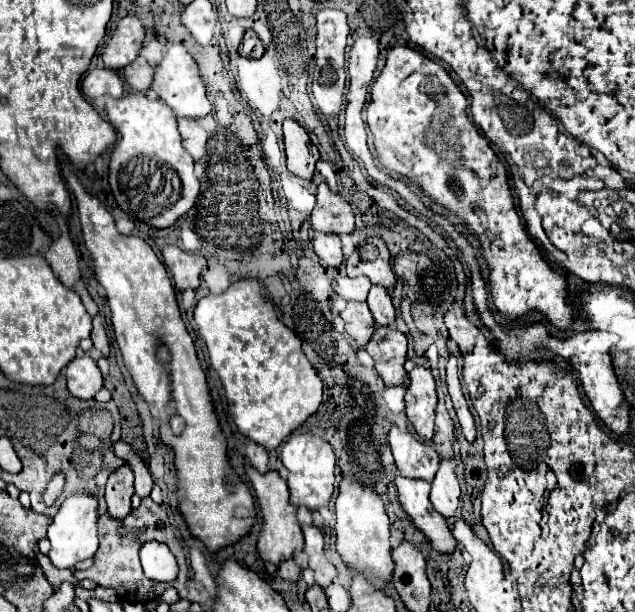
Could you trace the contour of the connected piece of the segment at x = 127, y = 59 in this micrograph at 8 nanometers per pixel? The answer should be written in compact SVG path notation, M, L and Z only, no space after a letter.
M138 17L120 19L102 51L104 65L114 71L124 69L124 65L132 63L138 57L142 41L144 41L144 25L140 23L140 19Z

